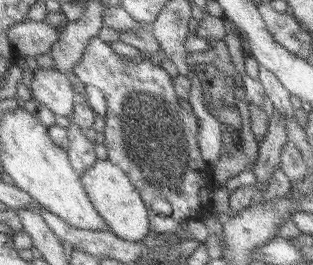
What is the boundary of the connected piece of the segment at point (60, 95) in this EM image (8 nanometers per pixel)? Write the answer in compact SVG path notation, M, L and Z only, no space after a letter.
M39 67L33 70L29 89L30 97L54 115L71 115L77 98L67 75Z

